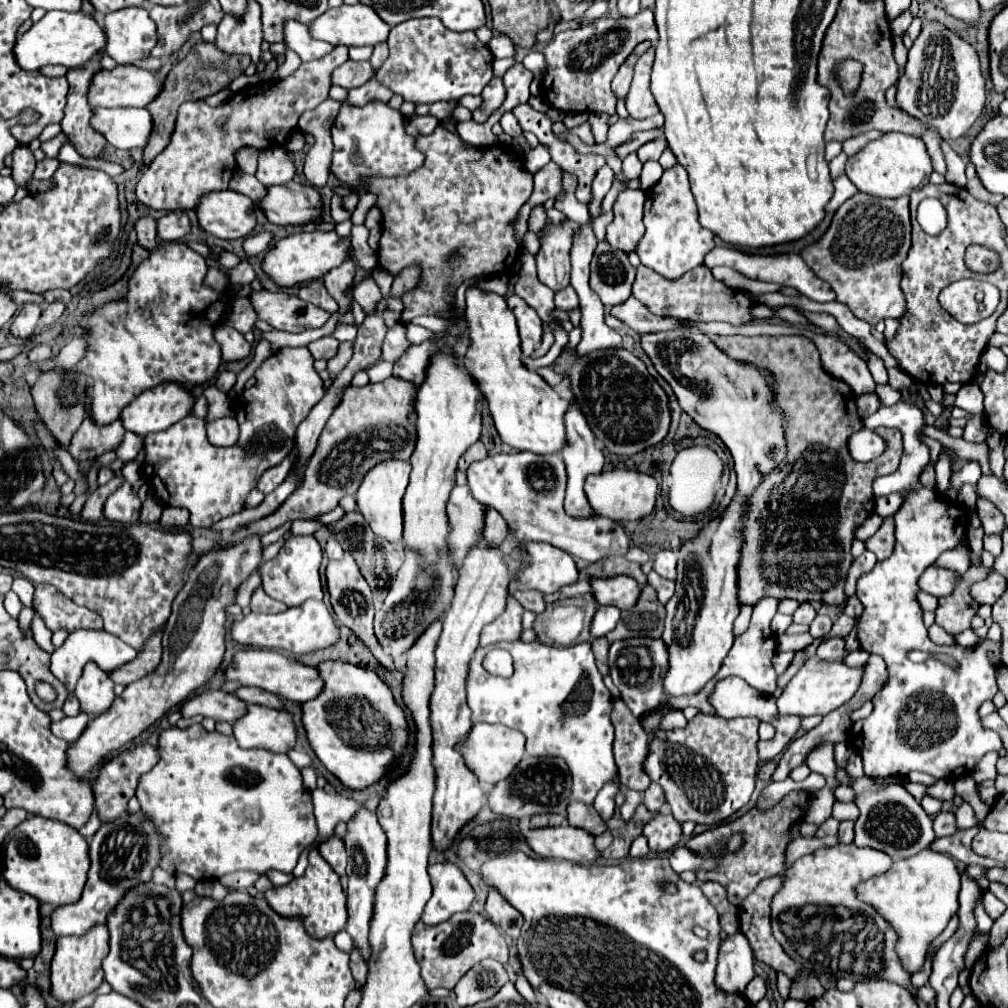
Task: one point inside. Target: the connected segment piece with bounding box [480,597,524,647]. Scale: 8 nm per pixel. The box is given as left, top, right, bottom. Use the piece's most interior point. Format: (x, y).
(508, 627)

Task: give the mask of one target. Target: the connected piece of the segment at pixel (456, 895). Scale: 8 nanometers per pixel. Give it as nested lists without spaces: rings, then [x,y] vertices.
[[[454,863],[428,865],[432,883],[432,897],[424,907],[422,921],[426,925],[438,925],[450,919],[458,911],[468,911],[474,901],[474,889]]]

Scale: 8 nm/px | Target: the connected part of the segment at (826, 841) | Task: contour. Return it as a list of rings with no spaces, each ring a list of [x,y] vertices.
[[[796,837],[786,845],[786,859],[784,859],[784,869],[788,869],[790,865],[794,865],[794,861],[798,861],[804,855],[814,853],[818,847],[830,847],[836,845],[838,839],[836,837]]]

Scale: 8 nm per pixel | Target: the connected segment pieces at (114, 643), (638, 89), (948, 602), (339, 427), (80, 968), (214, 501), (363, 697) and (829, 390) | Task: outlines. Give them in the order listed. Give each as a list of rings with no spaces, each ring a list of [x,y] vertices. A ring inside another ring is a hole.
[[[74,631],[68,635],[66,643],[62,647],[58,647],[54,653],[52,653],[52,665],[50,665],[50,671],[52,675],[64,683],[64,687],[68,689],[68,699],[64,701],[62,705],[62,711],[66,715],[78,715],[78,699],[74,699],[74,687],[76,687],[76,681],[80,679],[82,675],[82,669],[86,663],[96,663],[98,667],[104,667],[104,669],[114,669],[114,667],[120,667],[122,663],[128,663],[130,659],[134,659],[134,655],[138,655],[138,651],[134,647],[130,647],[128,643],[124,643],[122,639],[106,633],[106,631]]]
[[[650,47],[634,67],[634,79],[626,97],[626,109],[634,119],[646,119],[658,113],[658,105],[650,93],[650,63],[654,59],[654,47]]]
[[[970,567],[964,573],[962,583],[958,583],[958,587],[954,589],[954,593],[940,599],[940,605],[936,609],[936,623],[948,629],[952,635],[958,635],[970,629],[970,621],[974,617],[974,611],[978,609],[978,603],[972,601],[968,591],[972,583],[982,581],[986,577],[988,577],[988,571],[984,567]]]
[[[388,377],[380,383],[368,383],[364,387],[346,389],[340,405],[334,409],[332,417],[324,427],[322,439],[308,463],[308,469],[304,471],[304,481],[298,487],[298,491],[294,491],[294,495],[290,495],[290,499],[286,499],[286,503],[282,503],[282,507],[278,507],[274,515],[268,515],[258,523],[234,531],[222,543],[226,547],[234,547],[242,543],[242,539],[254,535],[262,537],[264,533],[284,525],[286,521],[314,519],[322,513],[328,513],[338,505],[338,501],[344,495],[356,495],[370,467],[388,459],[410,459],[418,437],[416,427],[408,421],[408,415],[414,409],[414,399],[416,385],[398,377]]]
[[[94,927],[82,937],[60,937],[56,943],[56,953],[52,959],[52,989],[50,995],[60,1003],[74,1003],[80,997],[92,993],[104,979],[102,959],[108,955],[108,929]]]
[[[286,347],[278,351],[256,369],[254,377],[256,385],[244,389],[234,403],[240,430],[236,445],[210,445],[204,419],[196,415],[188,415],[166,431],[146,435],[144,475],[152,483],[154,495],[166,505],[188,509],[192,527],[210,527],[242,511],[246,495],[256,487],[260,475],[292,453],[298,425],[326,395],[324,381],[314,369],[314,357],[308,347]]]
[[[326,661],[318,667],[322,679],[326,679],[326,691],[302,705],[302,723],[308,733],[308,741],[322,761],[322,765],[336,775],[348,789],[364,789],[388,775],[394,761],[408,749],[408,719],[404,709],[394,701],[390,687],[370,667],[358,667],[342,661]]]
[[[718,335],[714,337],[714,345],[718,345],[720,351],[724,351],[730,359],[734,361],[740,361],[740,363],[748,363],[756,369],[762,369],[762,371],[770,371],[774,375],[772,379],[772,399],[774,399],[774,405],[782,411],[784,415],[784,423],[786,423],[786,447],[788,447],[788,453],[786,453],[786,459],[770,473],[766,473],[760,481],[760,485],[750,493],[748,497],[748,513],[744,515],[746,521],[744,521],[744,543],[742,543],[742,549],[740,549],[740,561],[738,561],[738,603],[742,605],[754,605],[758,599],[766,597],[766,595],[774,595],[778,599],[798,599],[798,601],[824,601],[828,605],[842,605],[846,603],[846,595],[844,595],[844,583],[846,583],[846,573],[848,573],[848,567],[852,563],[852,555],[850,555],[850,545],[854,541],[854,529],[874,511],[874,495],[872,495],[872,481],[880,475],[890,475],[898,469],[900,465],[900,457],[902,457],[902,433],[898,429],[886,429],[886,427],[880,427],[878,429],[878,435],[886,441],[886,449],[884,453],[874,459],[874,461],[868,461],[868,463],[858,463],[852,459],[852,455],[848,453],[848,437],[858,431],[862,427],[862,421],[860,421],[860,415],[856,411],[856,399],[854,399],[854,393],[852,389],[832,377],[830,373],[824,371],[822,367],[822,361],[820,361],[820,355],[818,355],[818,349],[816,345],[804,337],[804,335],[780,335],[780,337],[768,337],[768,335],[758,335],[758,337],[744,337],[744,335]]]

